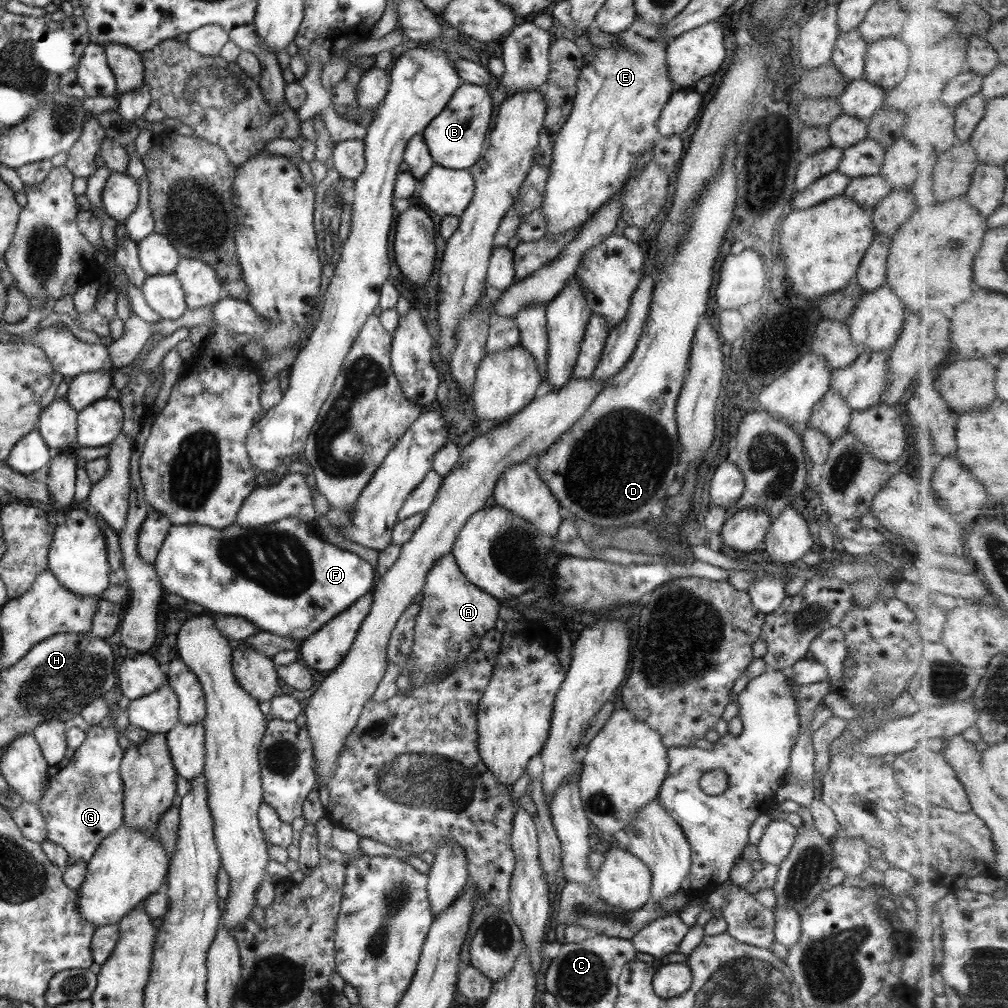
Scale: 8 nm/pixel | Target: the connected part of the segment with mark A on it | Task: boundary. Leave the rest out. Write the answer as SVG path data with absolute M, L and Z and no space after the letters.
M451 552L443 555L427 571L421 596L423 599L419 603L419 613L413 624L413 644L406 662L399 665L400 670L405 667L411 674L409 689L421 687L431 677L437 677L436 674L456 662L465 662L471 652L479 647L481 637L495 628L499 609L497 599L465 579Z

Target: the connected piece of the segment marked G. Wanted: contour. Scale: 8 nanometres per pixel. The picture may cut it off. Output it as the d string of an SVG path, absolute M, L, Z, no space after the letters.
M112 725L91 726L72 757L50 773L48 787L37 801L36 807L45 821L45 838L65 849L76 862L86 864L103 837L123 823L123 785L119 776L123 753Z

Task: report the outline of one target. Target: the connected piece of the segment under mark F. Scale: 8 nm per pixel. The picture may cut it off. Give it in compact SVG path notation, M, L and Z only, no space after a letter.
M283 518L258 528L241 528L234 524L222 530L203 524L172 525L157 551L153 567L166 593L195 602L216 615L240 616L261 631L303 642L331 617L370 592L377 578L367 561L324 542L317 533L310 534L310 526L311 523L306 524L299 518Z

